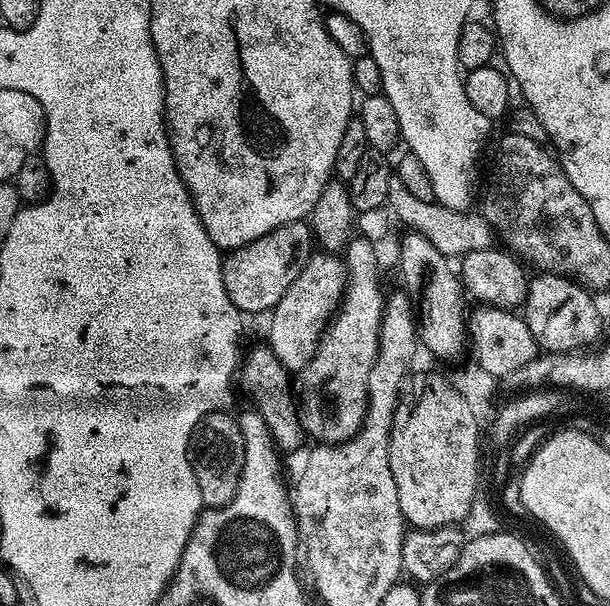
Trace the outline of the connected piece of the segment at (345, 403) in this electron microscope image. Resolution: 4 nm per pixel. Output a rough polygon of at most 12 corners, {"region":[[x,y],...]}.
{"region":[[375,244],[342,251],[347,286],[298,372],[320,444],[360,430],[385,291]]}

